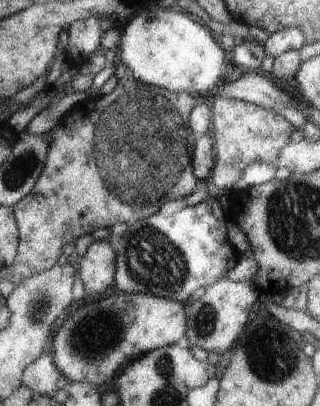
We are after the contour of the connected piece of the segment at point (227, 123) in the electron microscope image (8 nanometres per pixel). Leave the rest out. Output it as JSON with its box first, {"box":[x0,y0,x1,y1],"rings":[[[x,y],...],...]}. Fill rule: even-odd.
{"box":[207,99,296,189],"rings":[[[209,99],[211,122],[209,135],[214,148],[214,163],[207,181],[215,188],[229,189],[239,172],[250,162],[275,163],[280,150],[296,128],[285,117],[267,107],[237,99]]]}

